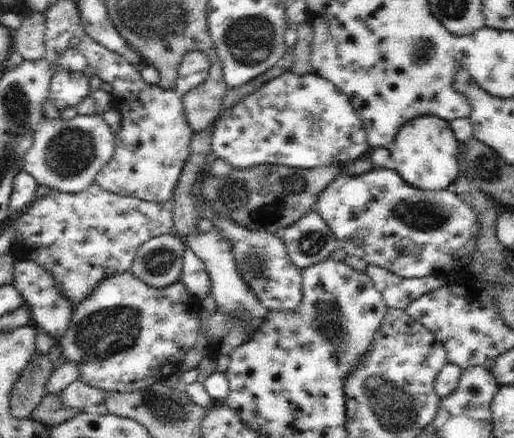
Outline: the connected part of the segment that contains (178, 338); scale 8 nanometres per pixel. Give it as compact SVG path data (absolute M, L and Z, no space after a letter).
M130 270L117 272L101 280L91 294L74 307L69 330L58 340L62 357L66 362L81 365L81 382L99 390L127 393L165 383L179 371L187 352L198 340L202 307L202 300L192 295L180 280L155 288L137 278Z

